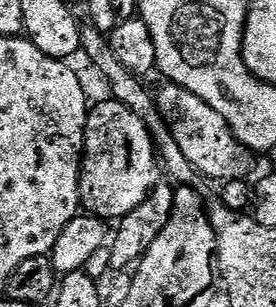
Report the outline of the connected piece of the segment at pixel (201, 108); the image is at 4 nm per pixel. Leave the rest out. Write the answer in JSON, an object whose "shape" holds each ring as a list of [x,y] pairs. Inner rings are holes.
{"shape":[[[166,84],[162,91],[157,91],[156,99],[170,135],[176,144],[180,144],[180,152],[184,152],[186,159],[196,167],[199,174],[207,179],[222,178],[221,180],[247,177],[251,155],[234,137],[234,129],[226,123],[217,108],[210,106],[185,86],[175,84]]]}

